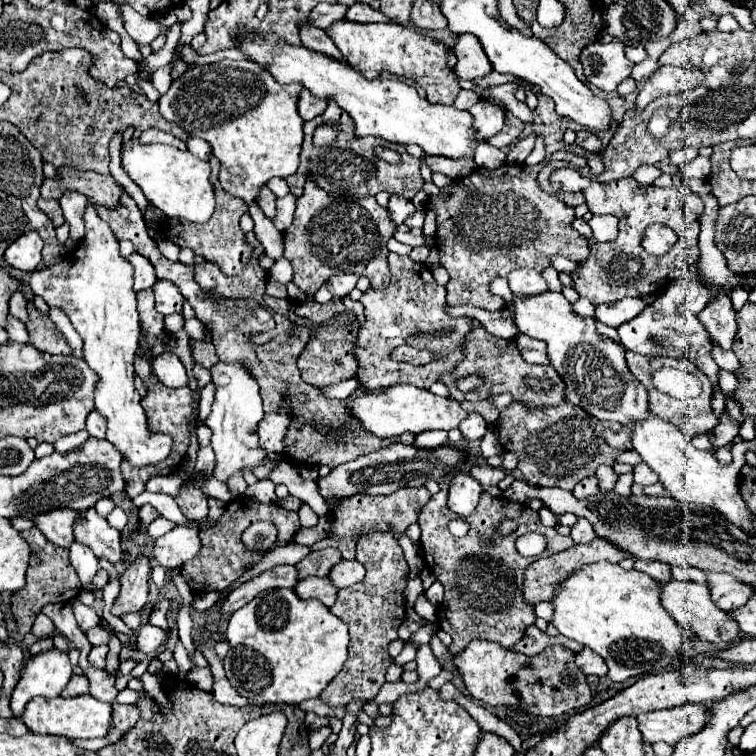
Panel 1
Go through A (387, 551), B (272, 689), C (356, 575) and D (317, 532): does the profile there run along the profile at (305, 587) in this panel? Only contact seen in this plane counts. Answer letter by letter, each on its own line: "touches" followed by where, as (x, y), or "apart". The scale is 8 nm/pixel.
A: touches (335, 598)
B: touches (310, 598)
C: touches (332, 582)
D: apart

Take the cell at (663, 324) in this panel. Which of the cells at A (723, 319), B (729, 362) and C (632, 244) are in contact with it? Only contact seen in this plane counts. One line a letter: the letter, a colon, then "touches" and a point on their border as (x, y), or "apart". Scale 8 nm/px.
A: touches (704, 327)
B: touches (712, 355)
C: touches (669, 284)

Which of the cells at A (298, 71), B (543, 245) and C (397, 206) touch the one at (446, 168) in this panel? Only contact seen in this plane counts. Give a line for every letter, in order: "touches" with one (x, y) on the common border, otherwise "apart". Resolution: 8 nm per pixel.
A: touches (449, 157)
B: touches (466, 175)
C: apart

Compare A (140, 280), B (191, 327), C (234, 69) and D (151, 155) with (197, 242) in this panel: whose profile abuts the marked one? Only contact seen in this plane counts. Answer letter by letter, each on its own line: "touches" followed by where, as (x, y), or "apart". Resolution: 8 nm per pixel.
A: apart
B: apart
C: touches (221, 185)
D: touches (214, 202)

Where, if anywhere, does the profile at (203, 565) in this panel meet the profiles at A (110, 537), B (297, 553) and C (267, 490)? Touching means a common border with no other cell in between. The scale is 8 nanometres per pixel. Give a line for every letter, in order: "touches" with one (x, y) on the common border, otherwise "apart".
A: apart
B: touches (243, 573)
C: touches (258, 501)

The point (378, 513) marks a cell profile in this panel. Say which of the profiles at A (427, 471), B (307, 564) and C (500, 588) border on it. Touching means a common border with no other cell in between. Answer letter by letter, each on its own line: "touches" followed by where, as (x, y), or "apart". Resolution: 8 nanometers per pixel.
A: touches (383, 495)
B: touches (331, 547)
C: touches (422, 507)

